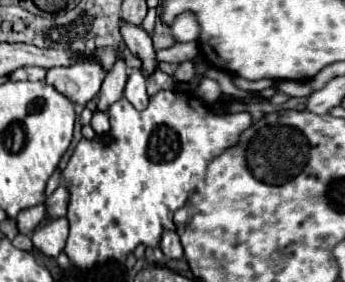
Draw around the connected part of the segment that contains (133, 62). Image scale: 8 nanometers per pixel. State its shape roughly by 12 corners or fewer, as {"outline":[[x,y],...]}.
{"outline":[[95,48],[79,60],[97,62],[109,72],[117,60],[141,68],[127,48]]}

